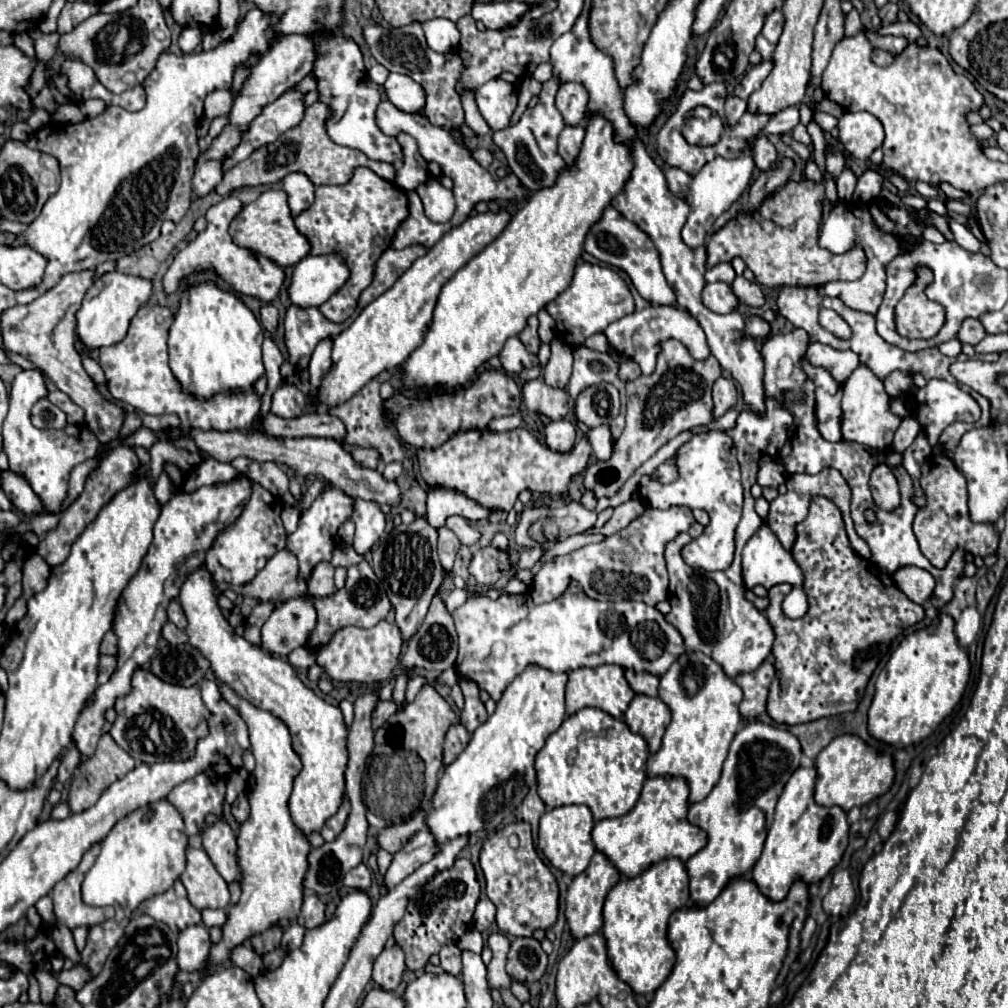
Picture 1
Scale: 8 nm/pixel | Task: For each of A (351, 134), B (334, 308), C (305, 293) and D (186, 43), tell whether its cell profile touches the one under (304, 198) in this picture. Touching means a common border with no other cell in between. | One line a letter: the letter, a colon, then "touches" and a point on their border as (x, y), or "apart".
A: apart
B: touches (309, 205)
C: apart
D: apart

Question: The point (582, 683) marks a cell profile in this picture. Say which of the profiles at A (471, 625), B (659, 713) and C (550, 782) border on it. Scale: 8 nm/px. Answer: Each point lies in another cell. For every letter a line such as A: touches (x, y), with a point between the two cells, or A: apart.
A: touches (598, 665)
B: touches (627, 707)
C: touches (598, 709)

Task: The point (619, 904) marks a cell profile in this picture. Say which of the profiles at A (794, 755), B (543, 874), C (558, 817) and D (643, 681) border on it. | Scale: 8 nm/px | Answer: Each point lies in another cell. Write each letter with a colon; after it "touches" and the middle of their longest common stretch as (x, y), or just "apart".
A: touches (688, 881)
B: apart
C: apart
D: apart

